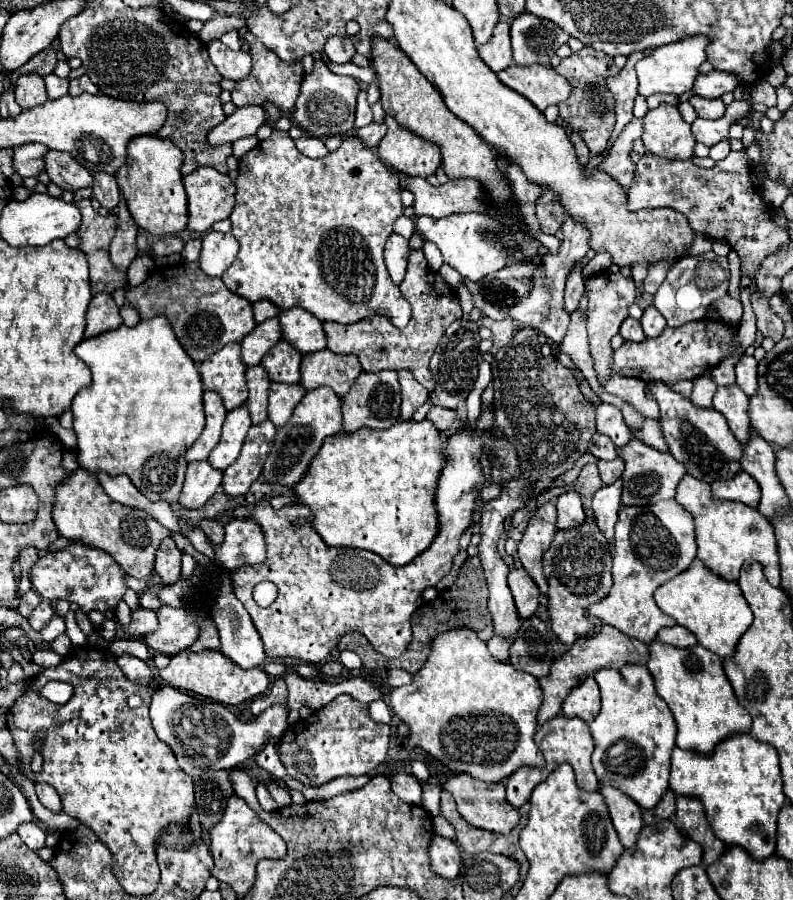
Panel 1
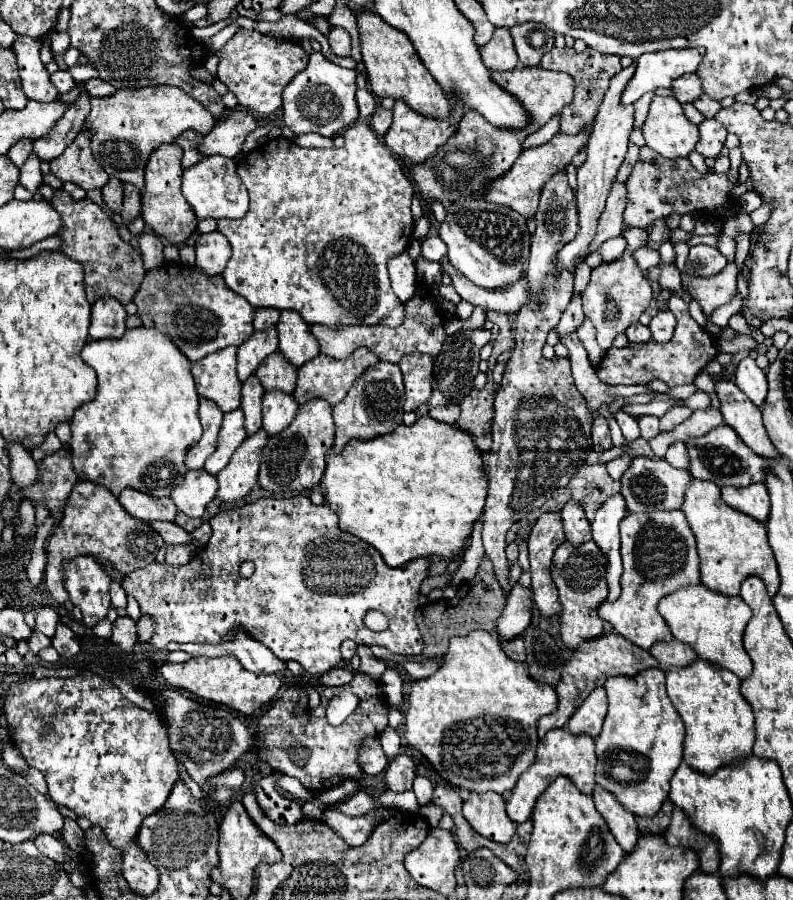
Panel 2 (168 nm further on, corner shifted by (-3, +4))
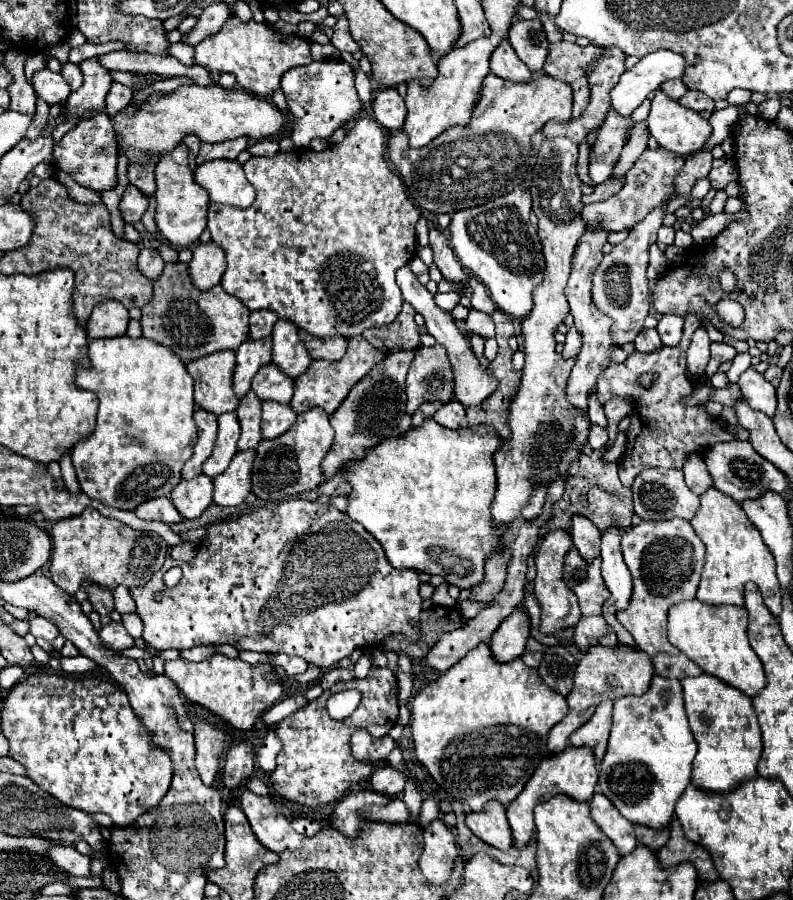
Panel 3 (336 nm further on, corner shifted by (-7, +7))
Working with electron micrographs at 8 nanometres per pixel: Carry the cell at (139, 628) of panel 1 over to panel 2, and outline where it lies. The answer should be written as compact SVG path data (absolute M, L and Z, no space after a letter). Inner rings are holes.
M118 617L112 627L112 643L124 651L130 653L136 645L136 623L130 617Z

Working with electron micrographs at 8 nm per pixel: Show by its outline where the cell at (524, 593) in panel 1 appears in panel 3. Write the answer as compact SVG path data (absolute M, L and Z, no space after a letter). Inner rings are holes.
M518 606L512 610L512 614L498 626L490 640L492 654L498 662L508 662L512 658L518 658L524 648L526 640L530 636L530 618L524 606Z

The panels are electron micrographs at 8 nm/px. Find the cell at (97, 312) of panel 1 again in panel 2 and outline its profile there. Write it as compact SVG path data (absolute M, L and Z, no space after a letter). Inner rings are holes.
M100 297L92 305L90 339L116 339L126 331L124 305L112 297Z

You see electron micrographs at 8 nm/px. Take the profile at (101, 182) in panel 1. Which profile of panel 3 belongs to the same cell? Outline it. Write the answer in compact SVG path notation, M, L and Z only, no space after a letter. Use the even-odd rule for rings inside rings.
M126 186L120 200L120 212L124 222L128 224L140 222L146 208L148 208L148 196L144 196L136 186Z

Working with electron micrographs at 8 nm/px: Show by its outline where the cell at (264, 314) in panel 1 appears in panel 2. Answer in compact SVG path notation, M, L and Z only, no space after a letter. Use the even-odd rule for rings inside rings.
M256 309L254 313L254 331L266 331L270 327L274 327L280 319L280 311L272 311L272 309Z

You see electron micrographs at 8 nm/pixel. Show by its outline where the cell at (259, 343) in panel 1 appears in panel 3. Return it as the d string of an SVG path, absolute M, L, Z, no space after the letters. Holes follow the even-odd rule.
M266 336L264 340L246 340L236 350L236 368L234 368L234 392L242 398L250 390L250 382L260 366L272 360L272 340Z

